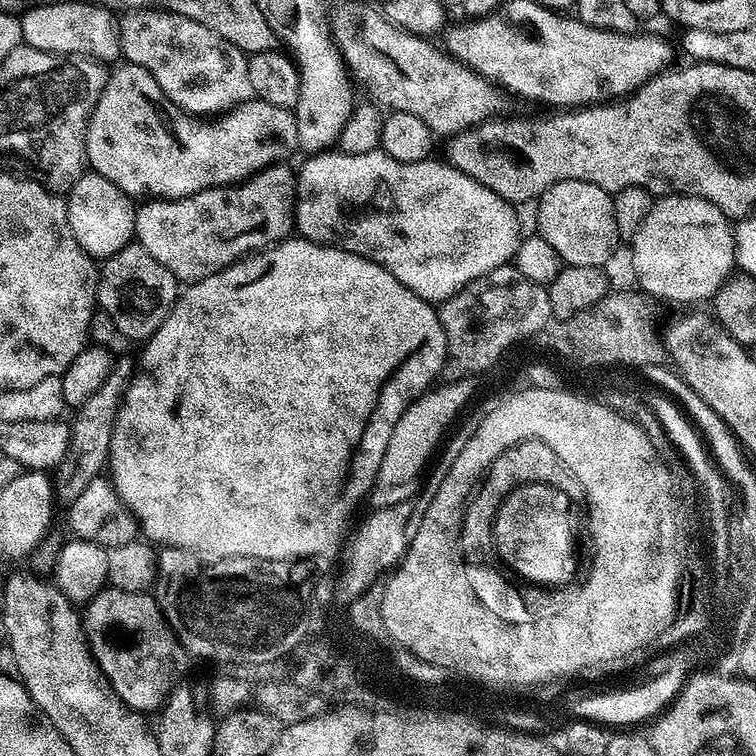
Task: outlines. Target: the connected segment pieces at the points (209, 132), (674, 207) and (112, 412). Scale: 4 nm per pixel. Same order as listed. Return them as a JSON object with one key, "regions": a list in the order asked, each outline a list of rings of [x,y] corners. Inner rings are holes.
{"regions":[[[[124,62],[116,67],[111,69],[88,123],[87,163],[91,171],[102,174],[102,178],[110,178],[110,182],[114,182],[114,186],[118,186],[118,190],[127,196],[177,200],[207,188],[230,188],[234,184],[241,184],[243,180],[249,180],[254,173],[264,168],[281,163],[285,159],[284,155],[297,147],[296,118],[289,109],[270,106],[270,102],[253,98],[245,104],[229,108],[215,122],[209,122],[183,112],[164,93],[162,86],[154,82],[152,75],[142,70],[142,66]]],[[[697,196],[657,199],[632,246],[637,282],[650,295],[676,304],[696,306],[699,300],[711,301],[737,267],[733,221],[718,206]]],[[[117,355],[110,370],[110,378],[106,378],[106,382],[102,382],[102,387],[90,398],[90,402],[83,404],[75,413],[76,421],[71,421],[70,424],[72,469],[65,474],[61,484],[59,481],[58,496],[61,501],[71,502],[74,498],[78,498],[78,494],[82,494],[82,490],[86,490],[89,482],[105,471],[108,463],[108,446],[112,437],[112,426],[120,409],[120,400],[124,397],[128,383],[132,380],[133,371],[133,357],[131,360],[128,356]]]]}

